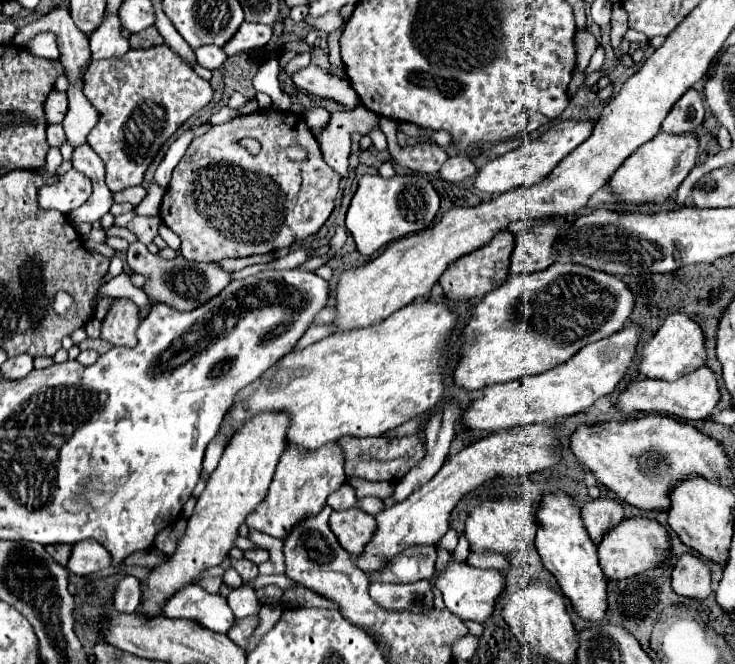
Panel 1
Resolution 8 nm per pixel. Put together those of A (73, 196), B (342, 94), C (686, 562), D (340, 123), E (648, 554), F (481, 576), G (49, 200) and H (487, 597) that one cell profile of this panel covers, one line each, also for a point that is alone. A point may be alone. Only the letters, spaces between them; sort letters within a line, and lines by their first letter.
A G
B
C
D
E
F H

